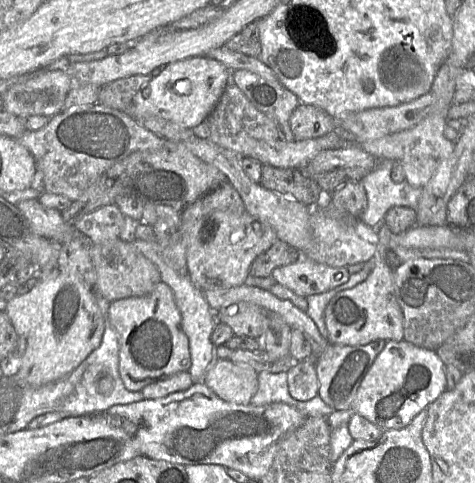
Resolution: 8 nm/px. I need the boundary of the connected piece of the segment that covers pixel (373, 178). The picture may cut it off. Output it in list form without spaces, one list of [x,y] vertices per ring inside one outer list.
[[[393,160],[381,161],[380,168],[374,168],[361,180],[365,187],[368,206],[361,220],[372,228],[379,228],[387,211],[395,206],[415,209],[423,188],[411,186],[405,179],[396,183],[391,178]]]

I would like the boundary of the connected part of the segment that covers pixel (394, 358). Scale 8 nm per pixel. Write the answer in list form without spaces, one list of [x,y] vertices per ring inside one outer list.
[[[405,340],[387,341],[364,376],[350,411],[361,415],[383,431],[397,430],[426,410],[446,389],[445,365],[435,350]]]

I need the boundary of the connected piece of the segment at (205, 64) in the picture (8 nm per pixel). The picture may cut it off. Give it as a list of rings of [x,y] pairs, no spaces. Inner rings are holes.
[[[197,56],[173,62],[153,77],[132,100],[131,117],[158,116],[181,127],[193,129],[213,111],[227,84],[229,69],[207,56]]]

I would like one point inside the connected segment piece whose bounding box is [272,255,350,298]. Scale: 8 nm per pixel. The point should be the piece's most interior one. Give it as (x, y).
(306, 277)

